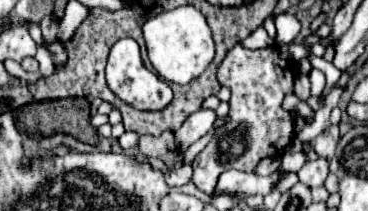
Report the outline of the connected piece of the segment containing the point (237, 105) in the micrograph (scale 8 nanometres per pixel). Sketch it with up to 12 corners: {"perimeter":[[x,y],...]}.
{"perimeter":[[238,43],[218,69],[230,121],[196,155],[214,195],[228,169],[254,171],[294,135],[282,109],[294,63]]}

